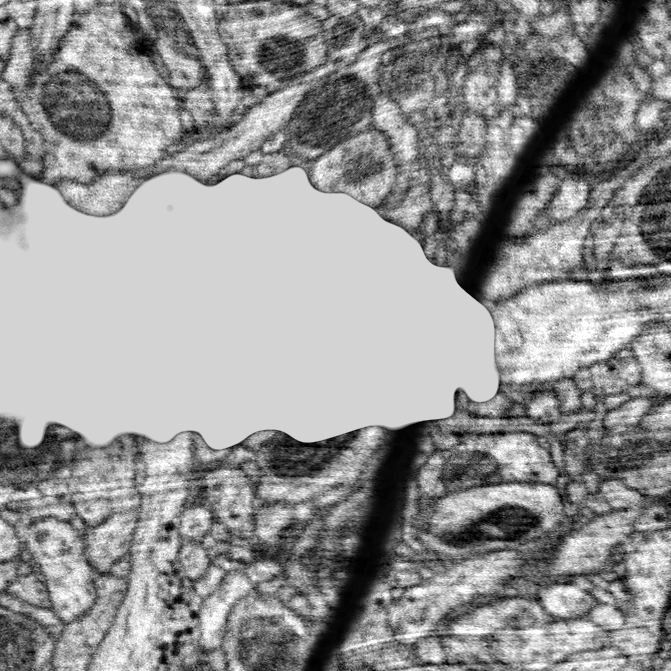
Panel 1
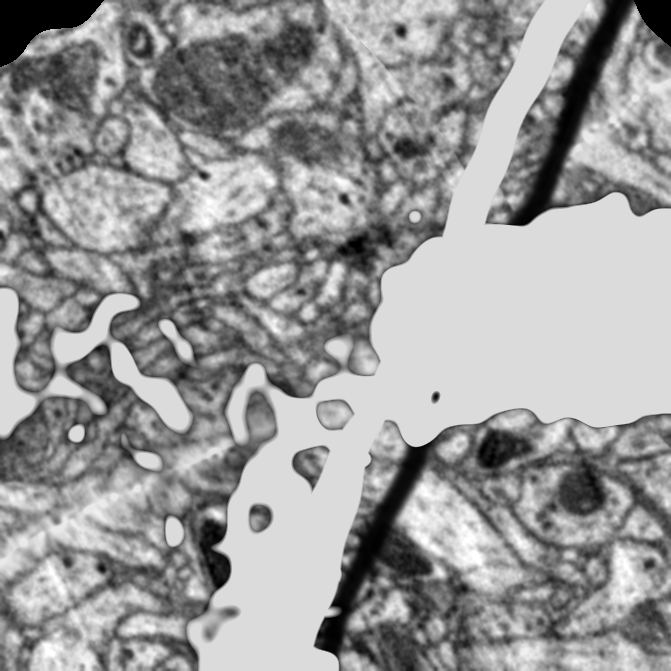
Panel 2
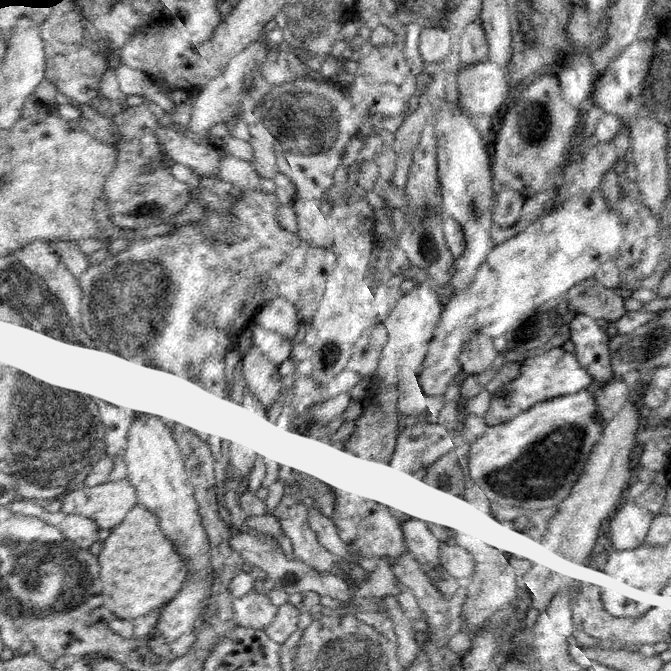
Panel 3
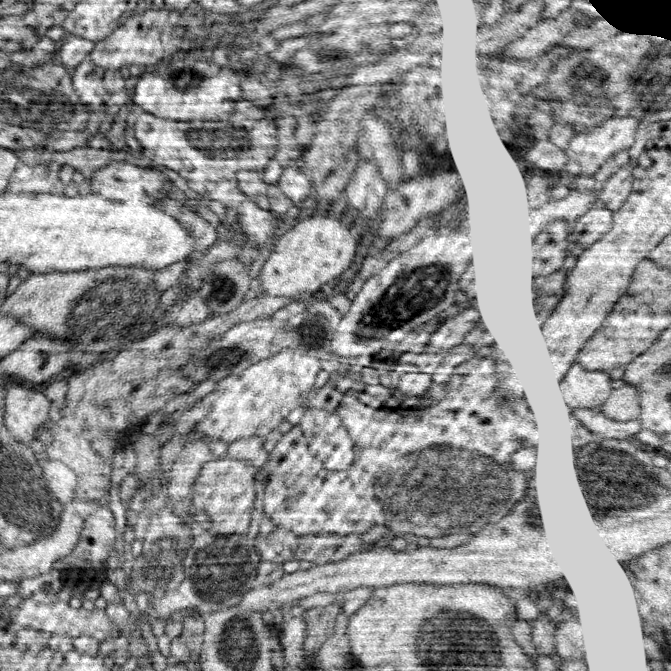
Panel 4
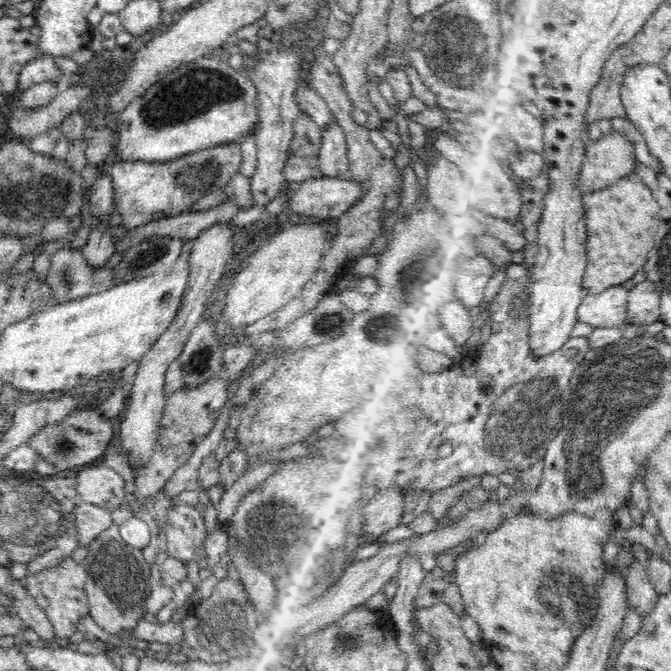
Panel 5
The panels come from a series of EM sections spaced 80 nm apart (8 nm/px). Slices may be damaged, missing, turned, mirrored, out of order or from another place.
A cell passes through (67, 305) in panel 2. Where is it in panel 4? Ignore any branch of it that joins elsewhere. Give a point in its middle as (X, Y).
(616, 189)

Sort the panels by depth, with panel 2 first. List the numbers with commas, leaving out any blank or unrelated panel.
2, 3, 5, 1, 4

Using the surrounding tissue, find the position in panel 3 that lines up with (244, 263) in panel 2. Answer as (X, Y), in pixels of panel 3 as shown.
(217, 457)

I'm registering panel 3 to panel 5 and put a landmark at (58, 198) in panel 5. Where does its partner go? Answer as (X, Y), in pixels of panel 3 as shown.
(638, 345)

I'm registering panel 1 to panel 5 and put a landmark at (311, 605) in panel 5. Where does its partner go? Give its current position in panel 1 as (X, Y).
(321, 80)

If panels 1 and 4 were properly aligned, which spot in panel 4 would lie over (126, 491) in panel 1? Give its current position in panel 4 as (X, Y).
(635, 288)

